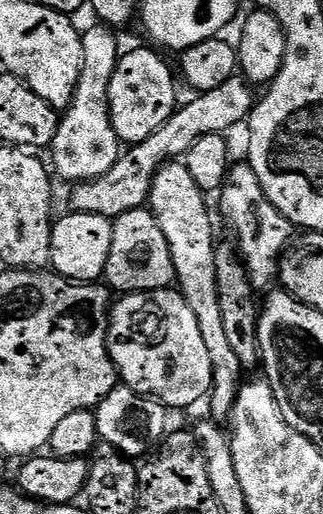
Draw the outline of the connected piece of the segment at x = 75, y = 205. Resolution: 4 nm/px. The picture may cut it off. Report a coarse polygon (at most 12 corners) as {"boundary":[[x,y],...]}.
{"boundary":[[236,77],[196,94],[105,173],[70,188],[72,212],[121,213],[150,200],[155,175],[201,137],[255,108]]}

